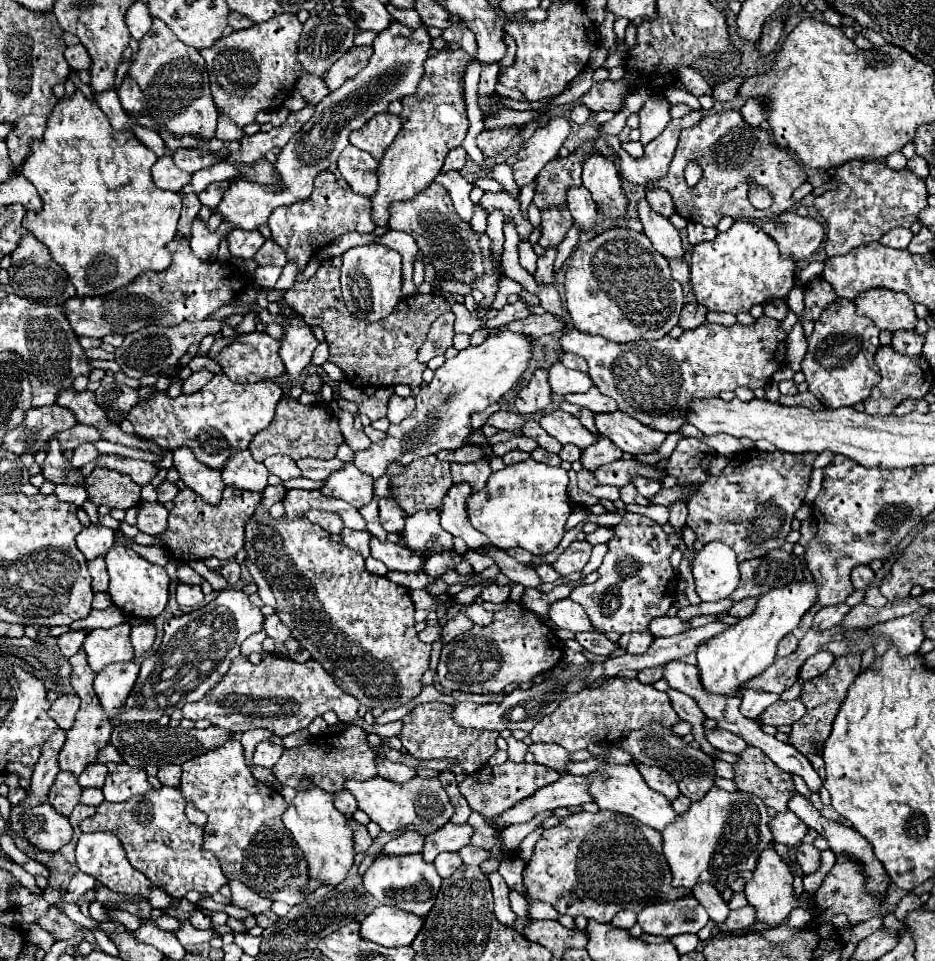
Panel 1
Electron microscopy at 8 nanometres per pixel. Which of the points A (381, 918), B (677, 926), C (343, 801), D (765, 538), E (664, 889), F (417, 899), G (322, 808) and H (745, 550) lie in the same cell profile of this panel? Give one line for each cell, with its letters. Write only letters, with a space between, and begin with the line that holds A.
A
B
C
D H
E
F
G

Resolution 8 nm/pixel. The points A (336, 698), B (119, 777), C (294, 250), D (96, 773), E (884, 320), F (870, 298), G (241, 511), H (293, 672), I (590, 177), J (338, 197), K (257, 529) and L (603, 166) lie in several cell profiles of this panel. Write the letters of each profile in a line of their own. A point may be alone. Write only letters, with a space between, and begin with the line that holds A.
A H
B
C J
D
E F
G
I L
K

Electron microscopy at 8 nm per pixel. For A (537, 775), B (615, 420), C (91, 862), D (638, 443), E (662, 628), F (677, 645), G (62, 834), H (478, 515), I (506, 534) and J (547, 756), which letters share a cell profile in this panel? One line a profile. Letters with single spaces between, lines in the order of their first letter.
A
B D
C
E
F
G
H I
J

